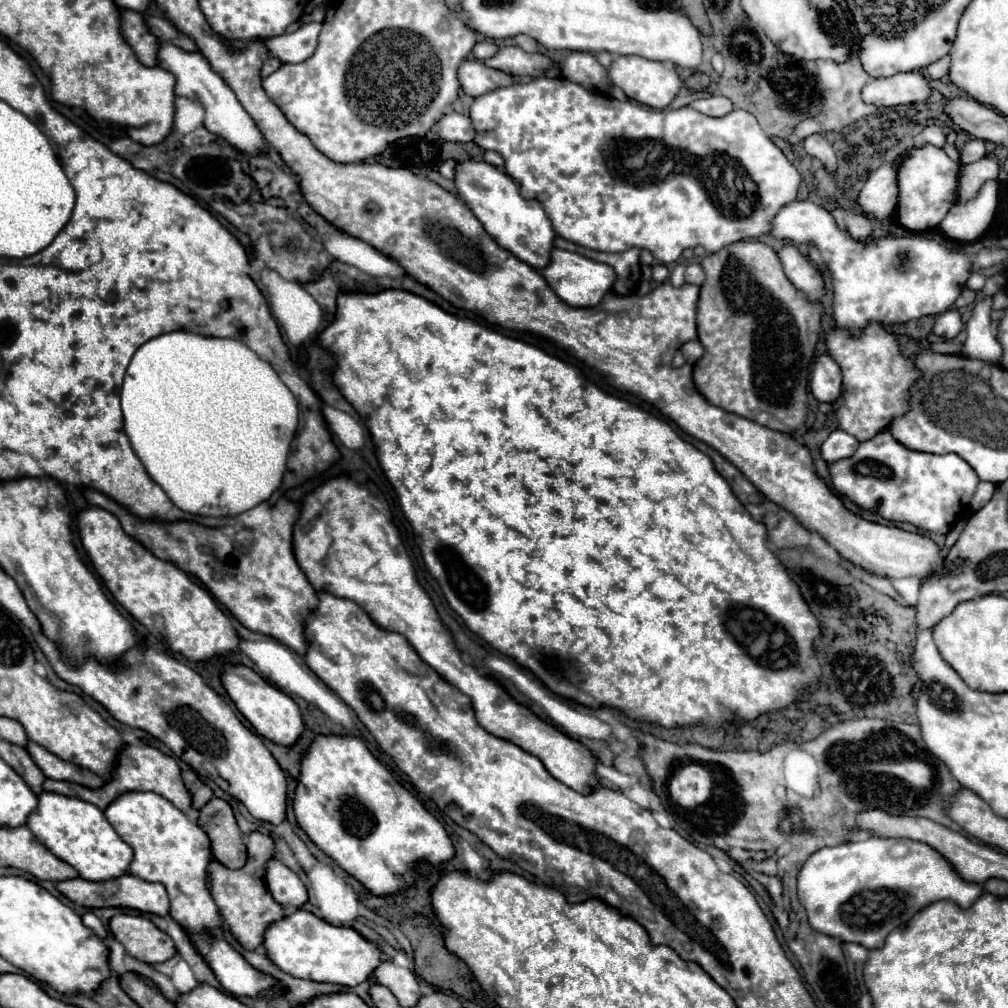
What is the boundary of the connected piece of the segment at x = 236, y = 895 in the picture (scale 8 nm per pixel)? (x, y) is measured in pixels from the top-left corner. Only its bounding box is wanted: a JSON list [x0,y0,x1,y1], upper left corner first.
[206,832,284,950]

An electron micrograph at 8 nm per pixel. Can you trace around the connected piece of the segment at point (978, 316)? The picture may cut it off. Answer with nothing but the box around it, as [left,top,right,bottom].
[962,296,1002,364]

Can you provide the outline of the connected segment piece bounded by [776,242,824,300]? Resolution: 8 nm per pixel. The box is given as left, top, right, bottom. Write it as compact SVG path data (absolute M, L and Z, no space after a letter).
M786 242L776 254L782 262L782 268L784 268L784 274L788 276L788 280L798 290L808 294L810 300L820 300L822 288L824 288L824 278L822 278L820 270L814 264L810 264L810 260L790 242Z

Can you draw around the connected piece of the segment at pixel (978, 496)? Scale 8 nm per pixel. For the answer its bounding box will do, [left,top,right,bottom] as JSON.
[970,482,994,512]

